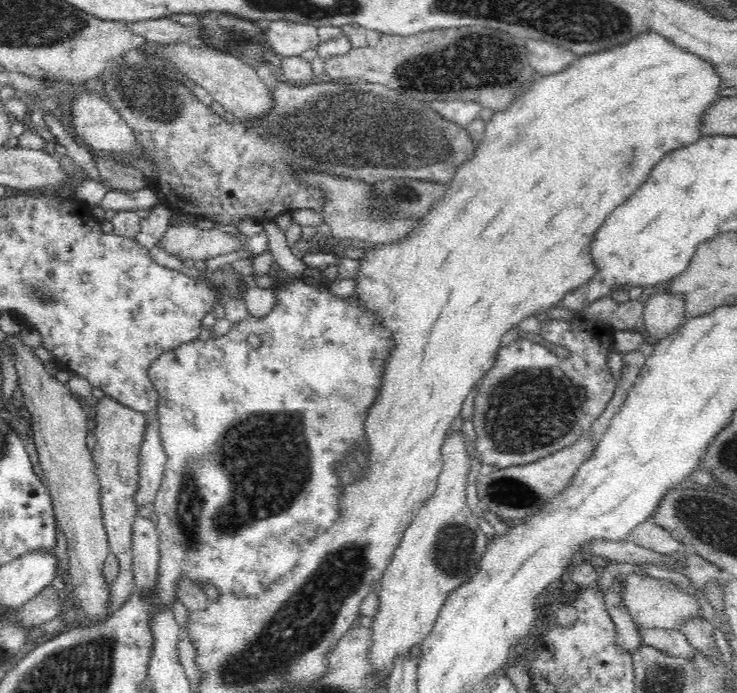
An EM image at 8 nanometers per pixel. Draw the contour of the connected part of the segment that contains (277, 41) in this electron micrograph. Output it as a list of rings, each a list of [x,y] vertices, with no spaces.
[[[274,20],[266,28],[267,46],[281,58],[299,56],[320,44],[316,30],[311,24]]]

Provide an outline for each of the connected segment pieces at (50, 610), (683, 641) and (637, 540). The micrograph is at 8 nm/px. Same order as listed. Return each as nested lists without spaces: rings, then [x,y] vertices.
[[[48,585],[34,596],[31,601],[21,606],[18,616],[22,622],[18,623],[18,625],[29,628],[29,626],[36,626],[54,620],[61,611],[63,601],[60,600],[58,591],[52,585]]]
[[[637,626],[644,645],[652,646],[670,656],[693,659],[696,649],[678,629],[658,629]]]
[[[646,520],[646,522],[638,524],[630,533],[627,541],[659,554],[673,554],[683,548],[671,536],[670,531],[656,524],[653,520]]]

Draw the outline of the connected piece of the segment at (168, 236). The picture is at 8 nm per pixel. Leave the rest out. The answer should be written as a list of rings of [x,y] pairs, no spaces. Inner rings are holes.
[[[192,224],[171,225],[160,238],[158,246],[180,260],[207,260],[230,254],[247,245],[249,238],[238,232],[230,234],[216,228],[198,229]]]

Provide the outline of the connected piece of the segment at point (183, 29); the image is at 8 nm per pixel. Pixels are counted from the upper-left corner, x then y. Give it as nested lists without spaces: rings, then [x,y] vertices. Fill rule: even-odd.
[[[169,17],[134,21],[128,24],[128,27],[134,34],[143,36],[145,41],[160,44],[197,43],[198,40],[201,40],[197,25],[180,25]]]

